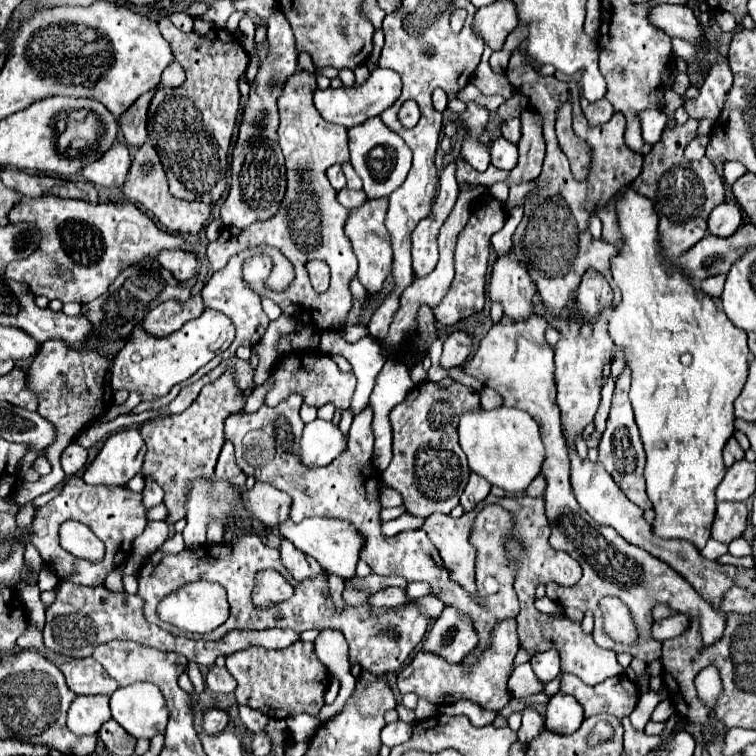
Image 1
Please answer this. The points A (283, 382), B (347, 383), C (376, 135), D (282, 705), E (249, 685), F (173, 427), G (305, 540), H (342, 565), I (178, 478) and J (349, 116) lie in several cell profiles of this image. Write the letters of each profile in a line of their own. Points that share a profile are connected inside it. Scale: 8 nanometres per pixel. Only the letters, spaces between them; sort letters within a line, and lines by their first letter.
A B
C
D E
F I
G H
J

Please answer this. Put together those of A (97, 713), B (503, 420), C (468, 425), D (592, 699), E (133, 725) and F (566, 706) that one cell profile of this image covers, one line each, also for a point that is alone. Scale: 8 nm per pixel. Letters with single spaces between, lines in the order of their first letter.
A
B C
D
E
F

